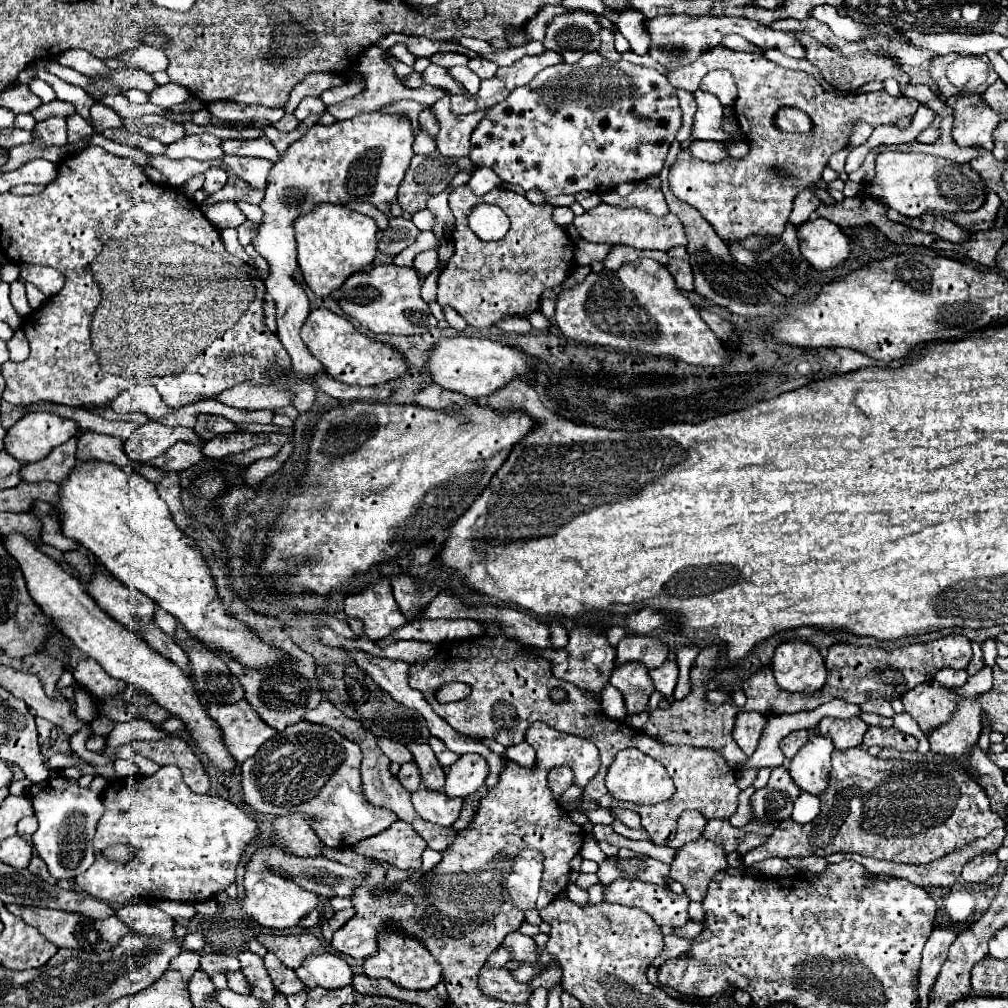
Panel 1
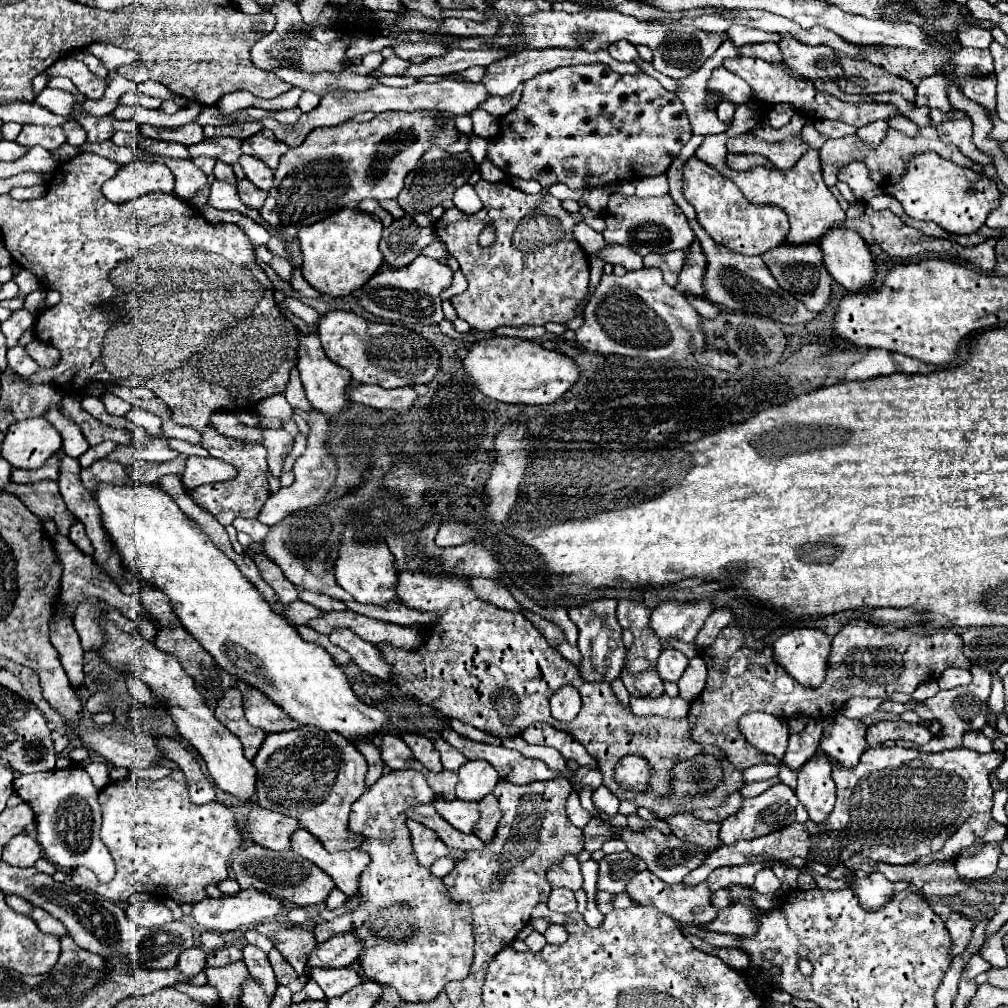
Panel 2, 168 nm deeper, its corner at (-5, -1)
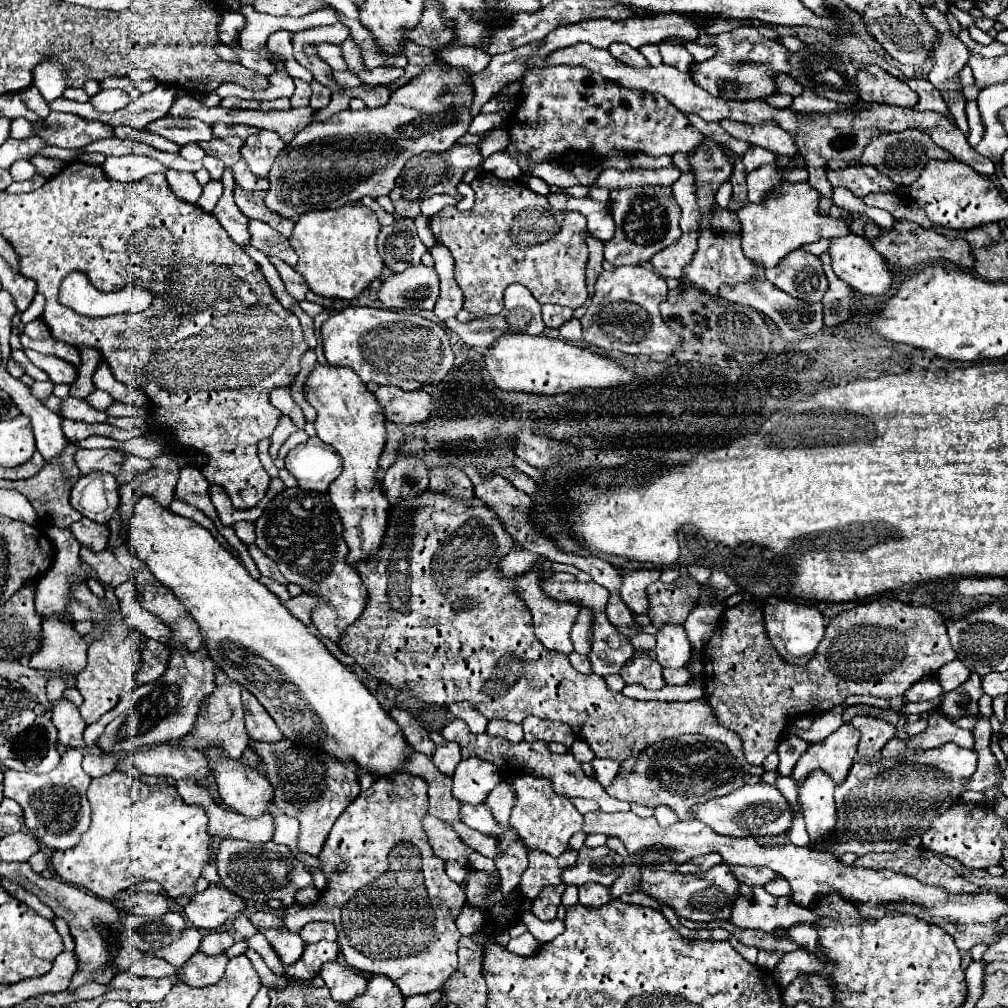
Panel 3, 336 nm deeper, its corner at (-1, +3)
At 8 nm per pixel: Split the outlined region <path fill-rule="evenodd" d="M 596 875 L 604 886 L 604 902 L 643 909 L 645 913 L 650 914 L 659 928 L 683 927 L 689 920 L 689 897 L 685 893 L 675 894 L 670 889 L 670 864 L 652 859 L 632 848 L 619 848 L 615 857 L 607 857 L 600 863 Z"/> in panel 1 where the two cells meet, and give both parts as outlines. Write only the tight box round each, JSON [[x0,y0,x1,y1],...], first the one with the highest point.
[[596,848,670,886],[604,878,689,927]]

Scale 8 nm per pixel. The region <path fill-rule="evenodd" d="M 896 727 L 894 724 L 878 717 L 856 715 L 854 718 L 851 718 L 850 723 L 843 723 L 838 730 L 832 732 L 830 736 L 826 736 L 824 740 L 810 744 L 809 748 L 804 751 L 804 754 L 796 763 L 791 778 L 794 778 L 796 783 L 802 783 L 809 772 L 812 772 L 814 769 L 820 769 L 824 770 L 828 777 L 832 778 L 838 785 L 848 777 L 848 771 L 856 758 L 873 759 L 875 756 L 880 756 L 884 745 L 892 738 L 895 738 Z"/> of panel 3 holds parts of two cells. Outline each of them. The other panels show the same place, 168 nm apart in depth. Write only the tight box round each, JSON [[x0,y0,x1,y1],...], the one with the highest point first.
[[850,715,897,759],[791,723,860,785]]

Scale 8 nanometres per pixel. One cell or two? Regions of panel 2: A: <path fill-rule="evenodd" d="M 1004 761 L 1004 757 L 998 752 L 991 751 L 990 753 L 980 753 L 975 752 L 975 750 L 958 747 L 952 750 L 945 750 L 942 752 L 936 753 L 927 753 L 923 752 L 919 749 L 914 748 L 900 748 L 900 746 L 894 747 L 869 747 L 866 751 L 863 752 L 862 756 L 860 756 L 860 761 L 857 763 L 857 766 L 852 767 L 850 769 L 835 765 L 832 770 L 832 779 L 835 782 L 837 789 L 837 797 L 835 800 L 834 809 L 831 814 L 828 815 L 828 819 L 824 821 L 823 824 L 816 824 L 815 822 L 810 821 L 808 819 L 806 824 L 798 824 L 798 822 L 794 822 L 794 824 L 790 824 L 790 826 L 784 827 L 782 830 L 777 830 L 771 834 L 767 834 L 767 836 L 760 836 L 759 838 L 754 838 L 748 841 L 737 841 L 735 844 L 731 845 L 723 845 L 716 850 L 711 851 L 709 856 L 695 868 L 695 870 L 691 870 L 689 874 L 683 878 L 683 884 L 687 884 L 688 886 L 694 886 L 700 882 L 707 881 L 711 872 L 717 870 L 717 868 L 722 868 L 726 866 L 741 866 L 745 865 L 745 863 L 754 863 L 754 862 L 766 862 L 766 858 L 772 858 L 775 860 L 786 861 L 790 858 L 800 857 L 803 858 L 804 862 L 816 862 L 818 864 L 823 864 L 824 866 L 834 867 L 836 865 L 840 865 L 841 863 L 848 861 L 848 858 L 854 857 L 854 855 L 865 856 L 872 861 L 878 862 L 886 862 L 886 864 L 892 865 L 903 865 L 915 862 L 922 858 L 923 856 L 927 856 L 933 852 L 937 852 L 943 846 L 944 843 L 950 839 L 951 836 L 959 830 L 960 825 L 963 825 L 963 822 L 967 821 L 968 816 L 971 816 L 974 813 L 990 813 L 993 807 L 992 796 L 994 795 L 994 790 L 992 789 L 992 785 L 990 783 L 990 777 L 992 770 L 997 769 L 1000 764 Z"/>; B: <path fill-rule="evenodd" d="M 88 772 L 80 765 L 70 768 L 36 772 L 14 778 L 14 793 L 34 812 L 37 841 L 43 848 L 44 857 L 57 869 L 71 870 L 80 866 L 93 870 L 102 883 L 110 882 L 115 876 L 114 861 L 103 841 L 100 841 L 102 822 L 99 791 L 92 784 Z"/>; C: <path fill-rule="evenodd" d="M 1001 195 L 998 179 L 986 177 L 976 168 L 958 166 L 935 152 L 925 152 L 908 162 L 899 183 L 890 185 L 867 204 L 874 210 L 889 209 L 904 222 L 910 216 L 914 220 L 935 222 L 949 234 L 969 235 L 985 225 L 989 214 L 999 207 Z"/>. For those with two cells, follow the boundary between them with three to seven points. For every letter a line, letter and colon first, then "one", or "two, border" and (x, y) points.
A: one
B: one
C: two, border (885, 191), (889, 192), (898, 201), (908, 216)

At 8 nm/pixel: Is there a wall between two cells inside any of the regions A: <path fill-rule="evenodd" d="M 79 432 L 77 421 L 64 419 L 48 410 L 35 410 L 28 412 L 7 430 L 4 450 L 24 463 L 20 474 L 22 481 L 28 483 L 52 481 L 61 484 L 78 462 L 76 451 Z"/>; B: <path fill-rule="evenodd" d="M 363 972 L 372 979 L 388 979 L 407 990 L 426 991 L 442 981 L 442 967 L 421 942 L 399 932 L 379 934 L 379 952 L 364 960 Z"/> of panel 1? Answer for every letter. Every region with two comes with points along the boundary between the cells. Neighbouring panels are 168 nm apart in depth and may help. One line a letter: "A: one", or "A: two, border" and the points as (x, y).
A: two, border (76, 437), (74, 435), (71, 436), (62, 445), (55, 446), (44, 457), (24, 464)
B: one

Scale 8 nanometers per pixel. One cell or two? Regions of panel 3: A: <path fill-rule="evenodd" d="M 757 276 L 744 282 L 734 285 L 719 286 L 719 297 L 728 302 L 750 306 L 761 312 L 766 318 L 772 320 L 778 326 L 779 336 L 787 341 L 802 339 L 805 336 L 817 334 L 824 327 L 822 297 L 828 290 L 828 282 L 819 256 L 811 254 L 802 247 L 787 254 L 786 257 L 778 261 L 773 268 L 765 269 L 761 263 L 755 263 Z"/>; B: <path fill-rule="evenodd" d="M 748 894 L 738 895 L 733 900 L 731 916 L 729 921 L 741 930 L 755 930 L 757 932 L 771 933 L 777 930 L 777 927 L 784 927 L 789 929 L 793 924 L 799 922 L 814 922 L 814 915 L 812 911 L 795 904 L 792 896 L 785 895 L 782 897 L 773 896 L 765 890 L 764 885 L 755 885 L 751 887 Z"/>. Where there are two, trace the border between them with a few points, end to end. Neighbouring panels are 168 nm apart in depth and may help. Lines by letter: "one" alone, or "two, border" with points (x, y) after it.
A: two, border (765, 269), (765, 277), (792, 296), (820, 303)
B: one

